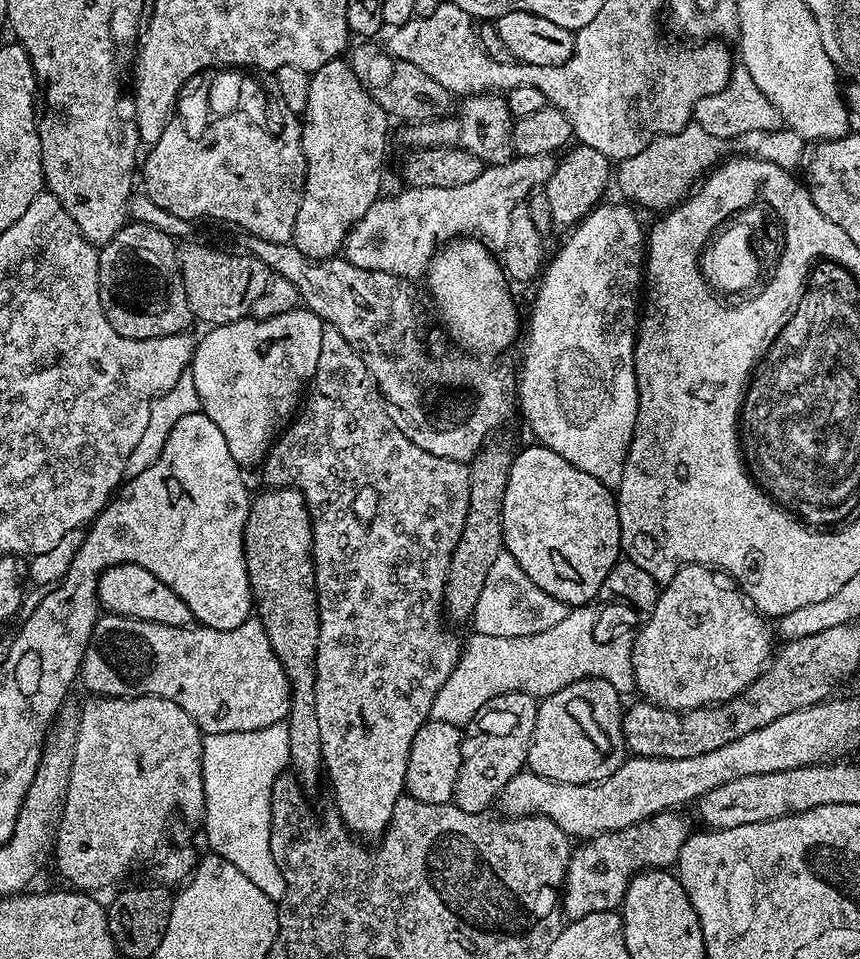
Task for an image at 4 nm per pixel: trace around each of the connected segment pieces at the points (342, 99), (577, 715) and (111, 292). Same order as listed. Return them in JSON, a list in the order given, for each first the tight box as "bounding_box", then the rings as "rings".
[{"bounding_box":[291,58,390,260],"rings":[[[337,58],[326,62],[326,66],[322,66],[317,72],[311,73],[311,78],[310,99],[306,101],[306,110],[302,114],[304,124],[299,125],[300,141],[306,158],[308,173],[304,179],[304,193],[302,194],[302,202],[298,206],[298,218],[294,222],[294,234],[291,243],[298,246],[298,250],[302,255],[308,256],[312,260],[330,260],[343,249],[344,237],[347,236],[348,231],[358,223],[362,218],[362,214],[366,214],[366,210],[370,210],[372,203],[381,195],[380,175],[384,172],[384,151],[388,148],[388,123],[390,123],[390,117],[388,113],[382,110],[382,106],[378,106],[378,102],[374,102],[374,98],[370,98],[370,94],[362,86],[362,82],[358,82],[358,74],[354,74],[354,70],[348,65],[347,59]]]},{"bounding_box":[527,680,626,784],"rings":[[[604,680],[574,682],[543,697],[536,710],[536,725],[528,747],[527,771],[554,782],[599,784],[610,778],[626,759],[622,696]]]},{"bounding_box":[98,222,194,340],"rings":[[[129,222],[125,224],[122,230],[118,230],[118,234],[114,234],[114,238],[110,238],[110,242],[106,242],[102,245],[98,252],[98,298],[102,302],[102,310],[106,314],[106,322],[110,322],[110,326],[114,326],[114,330],[118,330],[118,334],[122,334],[122,338],[130,338],[131,340],[149,340],[150,338],[158,338],[159,336],[169,336],[170,334],[178,334],[179,332],[185,331],[189,326],[188,323],[193,323],[194,317],[190,306],[186,302],[186,286],[182,282],[182,274],[180,273],[180,262],[178,259],[178,244],[177,241],[172,241],[170,237],[167,236],[167,231],[164,228],[155,228],[149,224],[138,224],[135,222]]]}]

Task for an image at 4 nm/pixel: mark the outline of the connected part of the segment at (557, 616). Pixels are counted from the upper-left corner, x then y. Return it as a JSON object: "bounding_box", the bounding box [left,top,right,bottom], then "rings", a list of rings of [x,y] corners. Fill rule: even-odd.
{"bounding_box":[471,550,569,638],"rings":[[[505,550],[494,558],[494,566],[490,566],[490,574],[486,574],[486,586],[482,586],[471,623],[476,624],[476,632],[515,638],[550,630],[566,618],[569,609],[569,605],[558,602],[558,598],[546,594],[546,590],[534,586],[534,582],[526,578],[526,570],[522,570],[522,566],[518,566],[516,559]]]}

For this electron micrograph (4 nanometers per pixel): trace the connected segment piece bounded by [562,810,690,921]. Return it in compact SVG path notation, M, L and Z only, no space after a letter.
M676 810L660 812L657 816L651 816L649 820L643 820L629 828L585 839L581 843L584 844L581 848L573 847L572 857L568 860L568 869L564 874L562 885L563 915L569 921L573 921L578 918L586 918L586 914L617 911L623 905L628 884L637 872L671 869L680 856L681 846L686 843L690 835L688 824L680 815L681 813Z

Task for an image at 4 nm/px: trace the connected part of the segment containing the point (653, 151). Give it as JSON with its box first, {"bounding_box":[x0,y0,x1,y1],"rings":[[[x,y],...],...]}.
{"bounding_box":[614,122,729,210],"rings":[[[690,122],[680,132],[657,136],[646,150],[634,154],[634,158],[619,161],[614,168],[614,184],[625,196],[621,197],[633,205],[659,210],[674,208],[693,191],[697,182],[703,181],[722,158],[729,155],[728,148],[729,141],[714,138],[714,134],[706,134],[702,126]]]}

